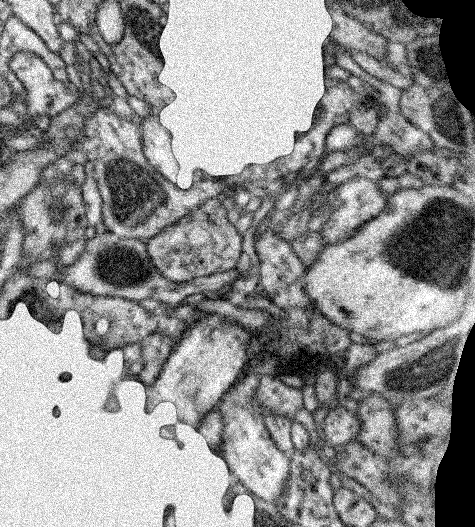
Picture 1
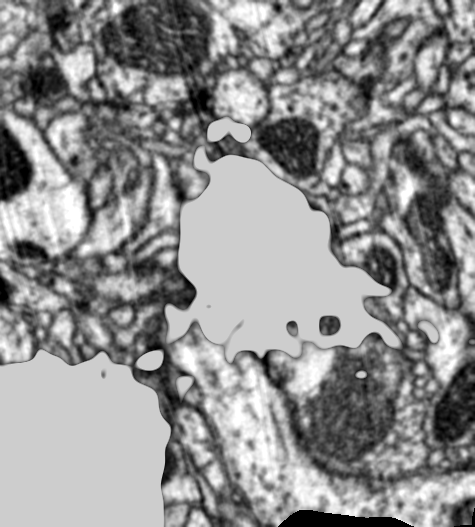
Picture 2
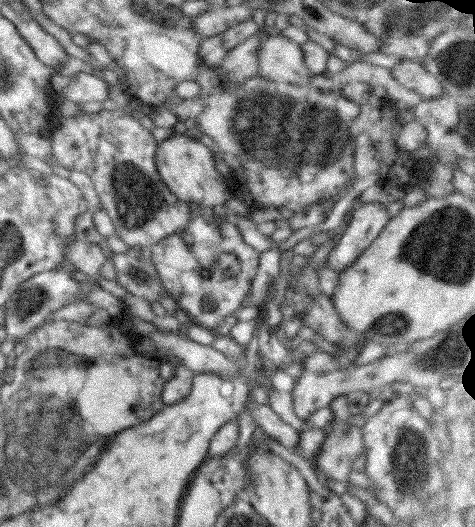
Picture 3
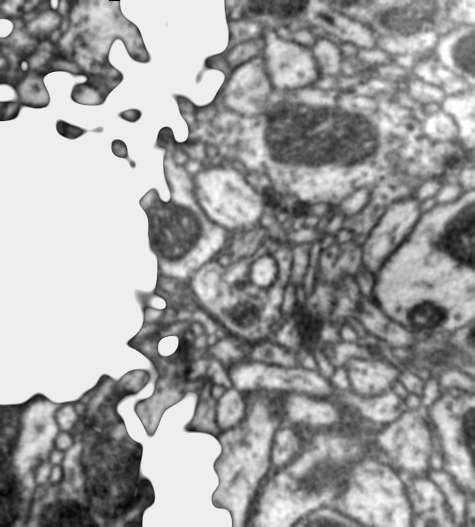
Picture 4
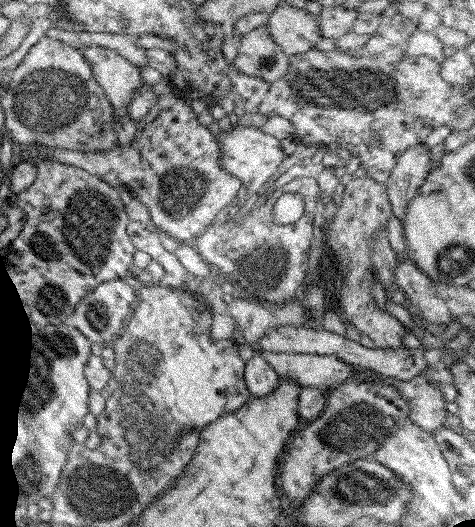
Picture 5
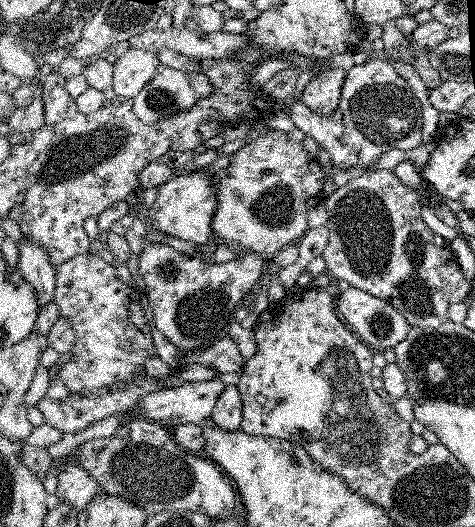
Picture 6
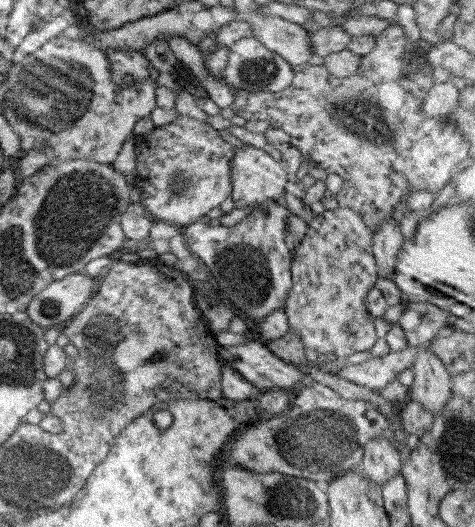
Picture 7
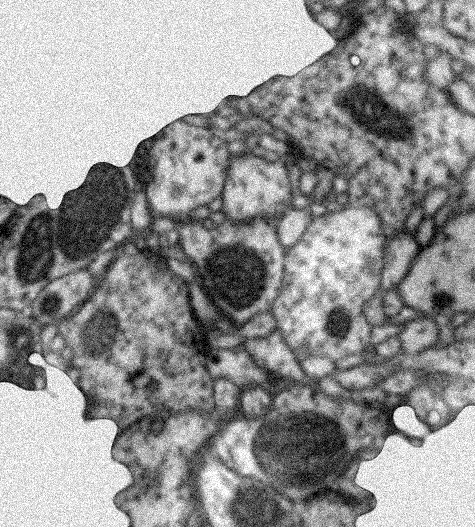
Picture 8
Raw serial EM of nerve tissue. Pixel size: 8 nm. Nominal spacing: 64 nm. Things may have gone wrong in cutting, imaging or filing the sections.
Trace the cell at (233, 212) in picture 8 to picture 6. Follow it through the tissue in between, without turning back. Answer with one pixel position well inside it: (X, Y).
(184, 202)

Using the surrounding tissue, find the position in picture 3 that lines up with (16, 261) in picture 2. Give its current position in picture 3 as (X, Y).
(401, 337)

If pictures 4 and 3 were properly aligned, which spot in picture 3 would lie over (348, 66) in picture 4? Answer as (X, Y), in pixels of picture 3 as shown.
(332, 65)

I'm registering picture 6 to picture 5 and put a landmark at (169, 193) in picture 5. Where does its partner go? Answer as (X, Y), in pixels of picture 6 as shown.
(286, 203)

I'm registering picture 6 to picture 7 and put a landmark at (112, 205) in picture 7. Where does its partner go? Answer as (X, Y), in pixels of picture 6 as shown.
(336, 221)

